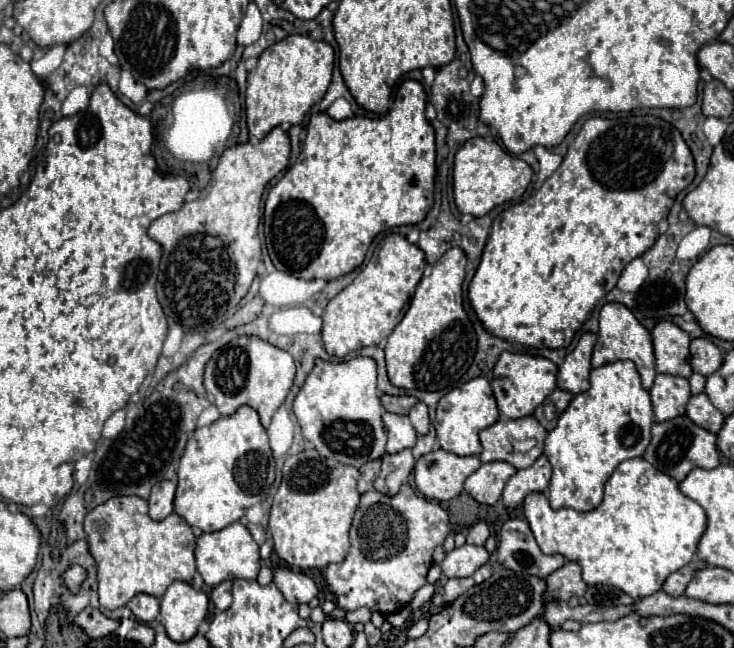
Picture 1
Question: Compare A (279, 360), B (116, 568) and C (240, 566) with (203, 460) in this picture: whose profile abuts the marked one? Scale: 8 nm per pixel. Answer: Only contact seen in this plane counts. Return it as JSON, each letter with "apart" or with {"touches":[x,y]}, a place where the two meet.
{"A":{"touches":[252,408]},"B":{"touches":[183,518]},"C":{"touches":[221,528]}}

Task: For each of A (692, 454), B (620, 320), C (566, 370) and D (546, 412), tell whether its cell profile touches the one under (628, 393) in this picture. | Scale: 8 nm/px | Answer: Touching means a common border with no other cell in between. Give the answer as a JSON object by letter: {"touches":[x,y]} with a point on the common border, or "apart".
{"A":{"touches":[650,438]},"B":{"touches":[634,366]},"C":{"touches":[589,384]},"D":{"touches":[560,414]}}

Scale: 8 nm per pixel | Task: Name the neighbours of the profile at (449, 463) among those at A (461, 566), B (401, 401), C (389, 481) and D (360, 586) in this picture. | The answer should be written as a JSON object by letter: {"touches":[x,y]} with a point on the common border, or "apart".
{"A":"apart","B":"apart","C":{"touches":[413,467]},"D":{"touches":[424,495]}}

